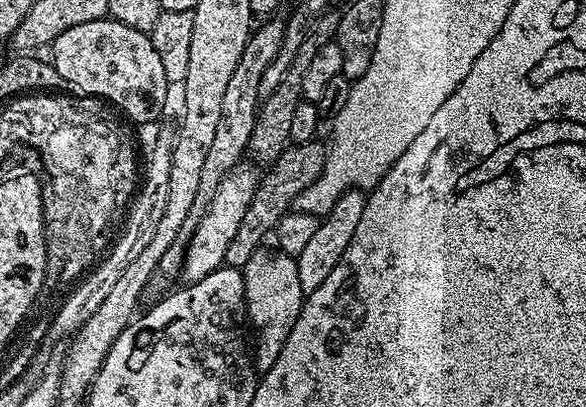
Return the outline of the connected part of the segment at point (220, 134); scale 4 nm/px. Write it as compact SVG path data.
M264 20L255 27L251 36L248 37L246 48L242 48L242 56L238 59L238 65L234 67L234 72L230 75L226 87L226 93L222 100L222 112L218 119L218 129L214 135L211 147L206 155L206 160L202 167L202 177L198 183L198 196L194 199L194 208L190 208L190 216L186 216L182 223L182 229L178 236L174 236L174 244L162 256L161 267L181 265L184 261L184 252L188 248L188 242L192 239L192 233L196 231L196 226L202 220L202 216L208 211L210 200L214 200L214 192L218 192L218 184L233 167L239 165L243 154L249 153L248 145L250 136L254 132L254 120L260 110L262 101L258 92L258 84L262 84L262 72L270 65L270 60L278 56L278 48L282 44L284 35L284 22L272 22L276 20Z

